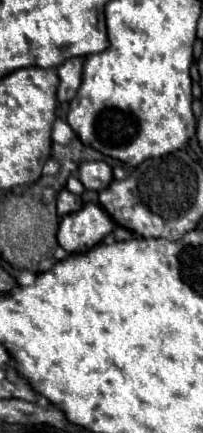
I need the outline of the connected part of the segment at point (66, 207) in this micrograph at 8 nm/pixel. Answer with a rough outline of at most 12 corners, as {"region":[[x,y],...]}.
{"region":[[66,188],[58,196],[58,214],[82,208],[82,198]]}

